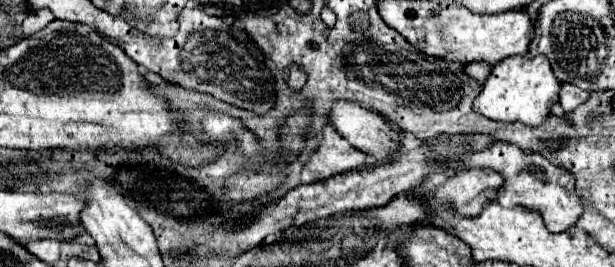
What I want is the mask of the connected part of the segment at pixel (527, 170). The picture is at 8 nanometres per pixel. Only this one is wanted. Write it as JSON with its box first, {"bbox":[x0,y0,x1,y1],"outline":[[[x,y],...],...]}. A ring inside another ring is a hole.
{"bbox":[451,142,585,232],"outline":[[[493,142],[485,152],[473,152],[461,156],[461,160],[451,164],[453,172],[459,172],[463,168],[491,168],[499,172],[505,180],[505,186],[497,194],[497,202],[505,208],[529,208],[537,210],[543,216],[543,222],[549,232],[563,232],[577,224],[581,218],[581,212],[585,208],[583,200],[575,194],[575,176],[565,170],[553,166],[545,156],[537,152],[523,152],[515,144],[507,142]]]}

